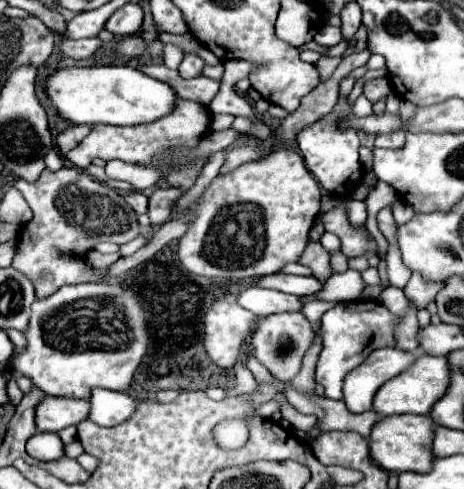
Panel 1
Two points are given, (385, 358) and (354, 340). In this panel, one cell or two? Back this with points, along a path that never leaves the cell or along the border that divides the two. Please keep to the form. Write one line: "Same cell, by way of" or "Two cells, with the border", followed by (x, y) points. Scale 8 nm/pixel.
Two cells, with the border (344, 401), (343, 386), (347, 374), (352, 369), (360, 366), (375, 350), (396, 347)

